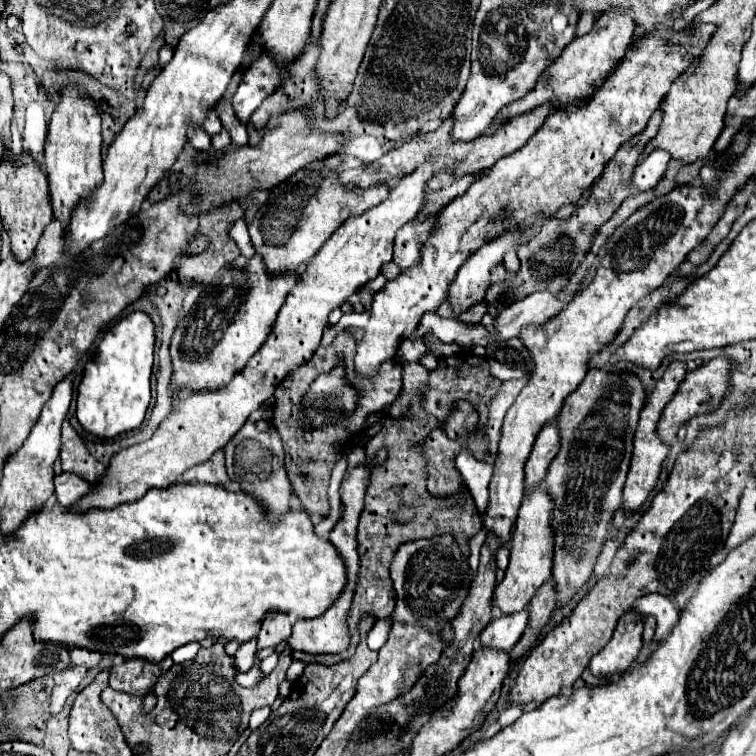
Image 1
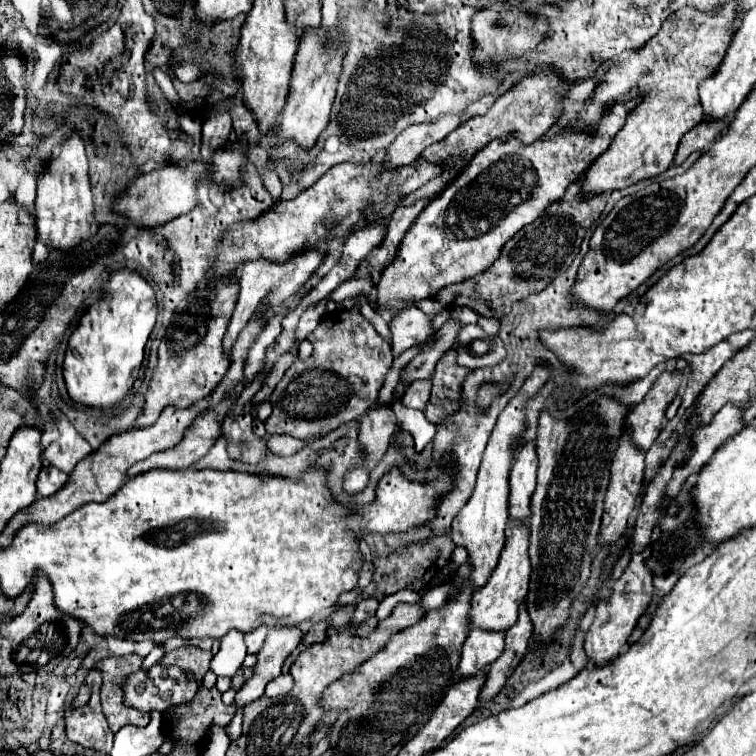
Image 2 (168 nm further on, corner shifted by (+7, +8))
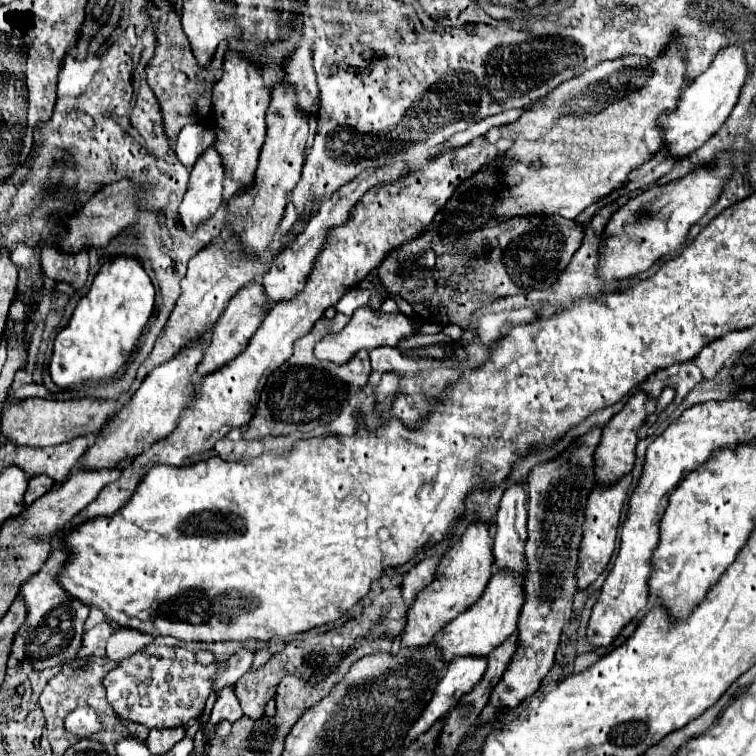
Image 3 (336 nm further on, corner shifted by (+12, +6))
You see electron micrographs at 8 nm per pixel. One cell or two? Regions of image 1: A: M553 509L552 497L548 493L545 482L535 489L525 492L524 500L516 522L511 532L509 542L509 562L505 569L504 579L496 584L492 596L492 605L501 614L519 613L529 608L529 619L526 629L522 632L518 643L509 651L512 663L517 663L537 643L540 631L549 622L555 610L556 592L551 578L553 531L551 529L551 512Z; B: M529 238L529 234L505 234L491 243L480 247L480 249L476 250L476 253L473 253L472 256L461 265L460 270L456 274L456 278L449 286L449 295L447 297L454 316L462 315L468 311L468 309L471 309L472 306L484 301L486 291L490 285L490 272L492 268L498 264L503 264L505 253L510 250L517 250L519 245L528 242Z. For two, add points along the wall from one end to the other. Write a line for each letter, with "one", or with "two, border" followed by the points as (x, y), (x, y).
A: two, border (550, 578), (537, 589), (530, 599), (528, 606)
B: one

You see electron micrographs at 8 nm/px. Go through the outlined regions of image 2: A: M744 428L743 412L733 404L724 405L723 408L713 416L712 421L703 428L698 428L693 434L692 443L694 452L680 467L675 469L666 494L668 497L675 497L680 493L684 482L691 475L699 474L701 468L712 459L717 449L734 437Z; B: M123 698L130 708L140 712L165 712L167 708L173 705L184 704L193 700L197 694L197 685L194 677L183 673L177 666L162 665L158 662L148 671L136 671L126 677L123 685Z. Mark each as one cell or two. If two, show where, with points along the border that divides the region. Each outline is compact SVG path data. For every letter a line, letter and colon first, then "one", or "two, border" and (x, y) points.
A: one
B: one

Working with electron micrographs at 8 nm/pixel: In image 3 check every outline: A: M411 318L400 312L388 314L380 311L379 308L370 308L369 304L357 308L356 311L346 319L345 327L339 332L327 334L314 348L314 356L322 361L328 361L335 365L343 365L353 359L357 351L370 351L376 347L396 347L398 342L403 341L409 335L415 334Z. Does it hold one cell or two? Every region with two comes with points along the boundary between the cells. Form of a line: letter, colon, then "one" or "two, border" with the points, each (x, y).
A: one

